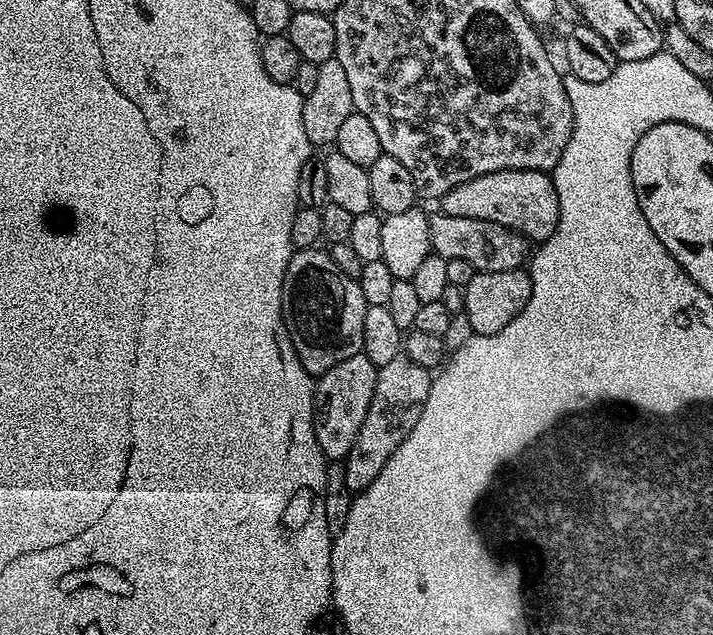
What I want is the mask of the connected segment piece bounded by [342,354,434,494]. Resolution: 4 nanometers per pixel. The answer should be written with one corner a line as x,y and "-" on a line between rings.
403,354
394,358
394,362
386,362
386,366
378,369
374,398
370,398
370,410
366,410
366,422
362,422
362,430
358,430
354,446
350,446
350,454
342,461
344,484
349,488
349,493
365,492
370,482
374,482
374,478
382,474
382,466
390,462
394,450
398,450
410,430
414,430
432,389
433,379
433,373
429,369
418,366
418,362

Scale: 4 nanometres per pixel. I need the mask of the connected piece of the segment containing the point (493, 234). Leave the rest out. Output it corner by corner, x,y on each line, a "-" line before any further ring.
443,211
430,219
430,242
435,255
446,261
462,258
470,262
476,272
505,272
524,268
530,256
529,241
520,232
498,222
486,222
482,218
454,218

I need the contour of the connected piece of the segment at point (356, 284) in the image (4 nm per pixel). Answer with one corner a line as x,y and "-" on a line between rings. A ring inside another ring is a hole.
319,247
293,251
282,282
282,318
302,366
313,378
363,353
362,322
368,309
359,279
347,277
328,250
320,251

